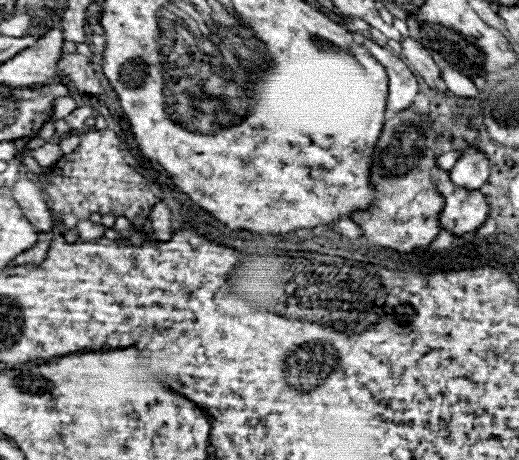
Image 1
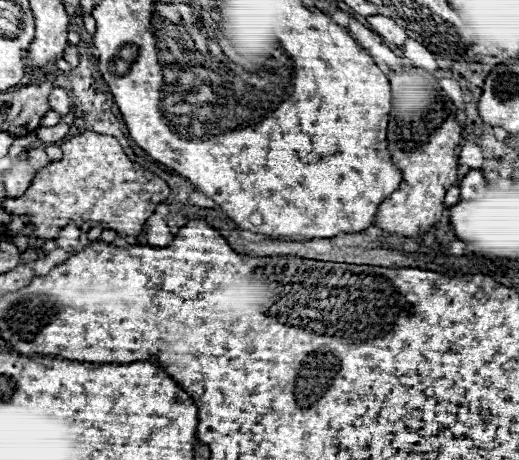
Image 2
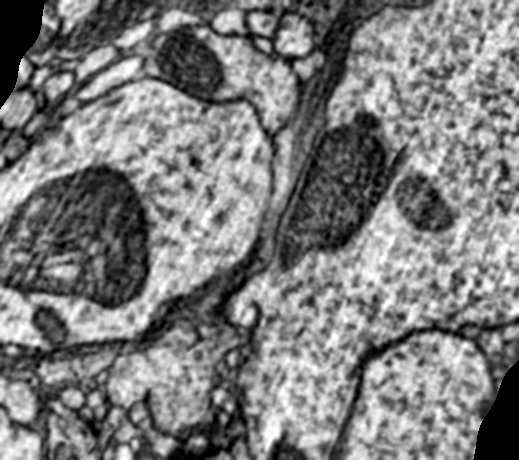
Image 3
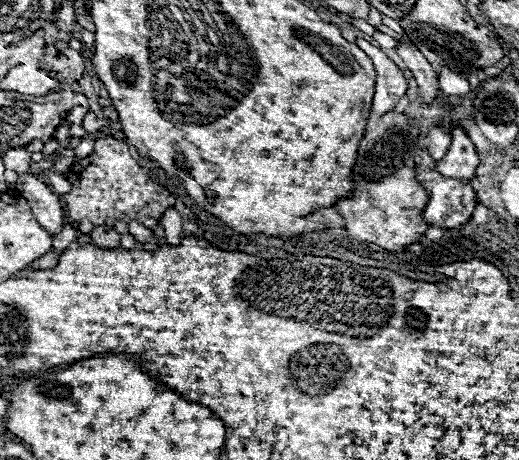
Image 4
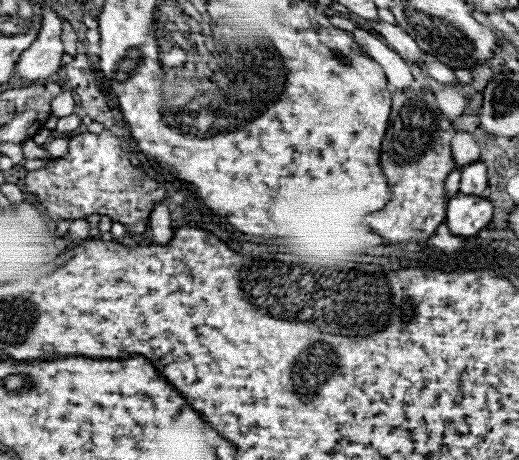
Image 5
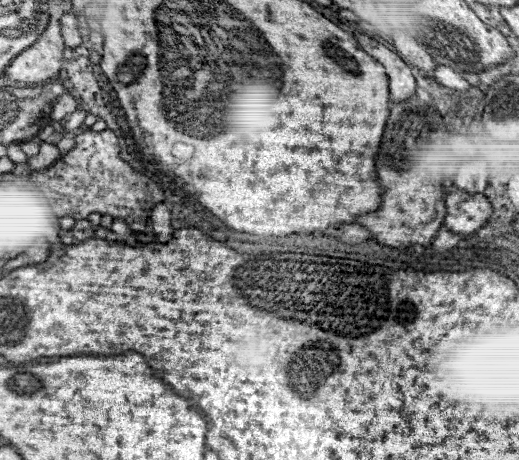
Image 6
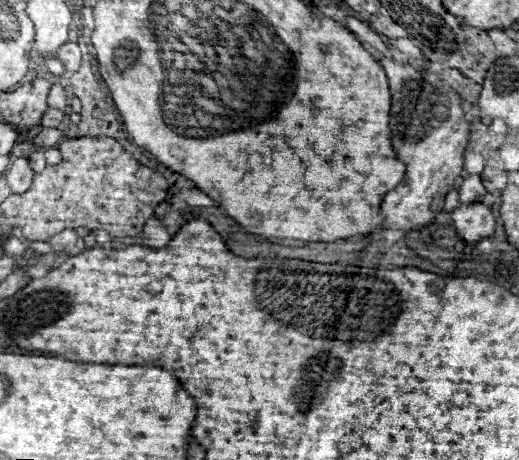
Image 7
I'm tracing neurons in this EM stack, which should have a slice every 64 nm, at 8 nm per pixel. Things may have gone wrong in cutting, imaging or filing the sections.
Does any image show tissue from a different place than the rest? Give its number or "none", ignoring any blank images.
none

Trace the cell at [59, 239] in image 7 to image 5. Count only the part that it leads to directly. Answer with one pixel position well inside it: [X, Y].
[79, 231]

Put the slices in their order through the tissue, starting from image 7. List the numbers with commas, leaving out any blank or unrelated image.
7, 2, 3, 5, 6, 1, 4

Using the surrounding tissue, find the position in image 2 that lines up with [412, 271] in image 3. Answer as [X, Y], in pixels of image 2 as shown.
[248, 381]

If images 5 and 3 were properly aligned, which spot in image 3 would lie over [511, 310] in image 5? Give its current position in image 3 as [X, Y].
[395, 22]

